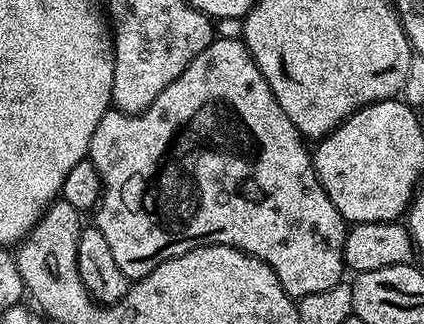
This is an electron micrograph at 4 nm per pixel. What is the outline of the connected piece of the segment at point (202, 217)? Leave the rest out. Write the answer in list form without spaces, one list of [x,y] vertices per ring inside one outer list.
[[[218,36],[204,51],[195,55],[195,59],[191,59],[183,75],[179,75],[175,83],[168,85],[159,95],[159,99],[151,103],[151,107],[136,115],[120,113],[112,108],[103,115],[103,119],[99,119],[99,127],[95,127],[95,135],[91,135],[88,156],[88,160],[92,161],[101,176],[103,190],[103,200],[95,210],[97,216],[95,228],[103,235],[103,239],[107,239],[115,263],[119,263],[119,271],[123,271],[127,279],[143,278],[155,267],[159,267],[159,263],[183,255],[192,249],[204,245],[226,245],[232,249],[242,249],[245,253],[250,253],[251,256],[267,263],[271,271],[275,271],[279,283],[294,299],[315,295],[315,291],[327,291],[331,287],[342,284],[341,273],[346,272],[343,247],[347,222],[335,207],[335,203],[331,203],[327,191],[321,186],[321,180],[313,169],[310,150],[308,148],[305,150],[304,144],[306,145],[306,142],[301,133],[291,123],[291,119],[287,119],[283,107],[279,107],[279,99],[275,99],[267,79],[263,79],[263,71],[259,71],[244,40],[237,38],[236,41],[233,37]]]

